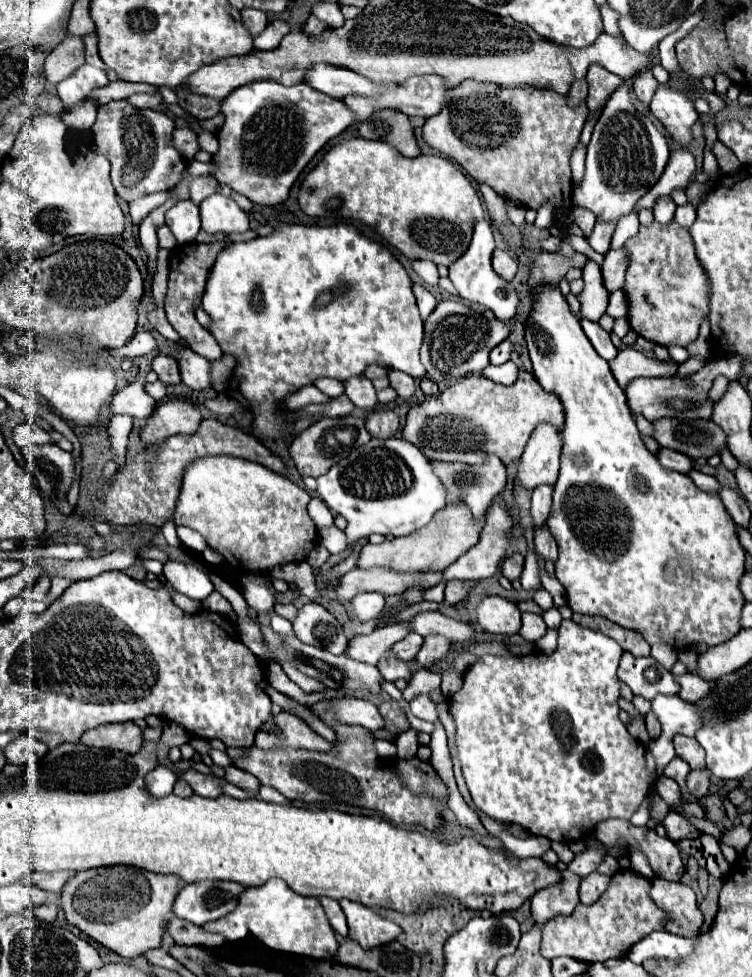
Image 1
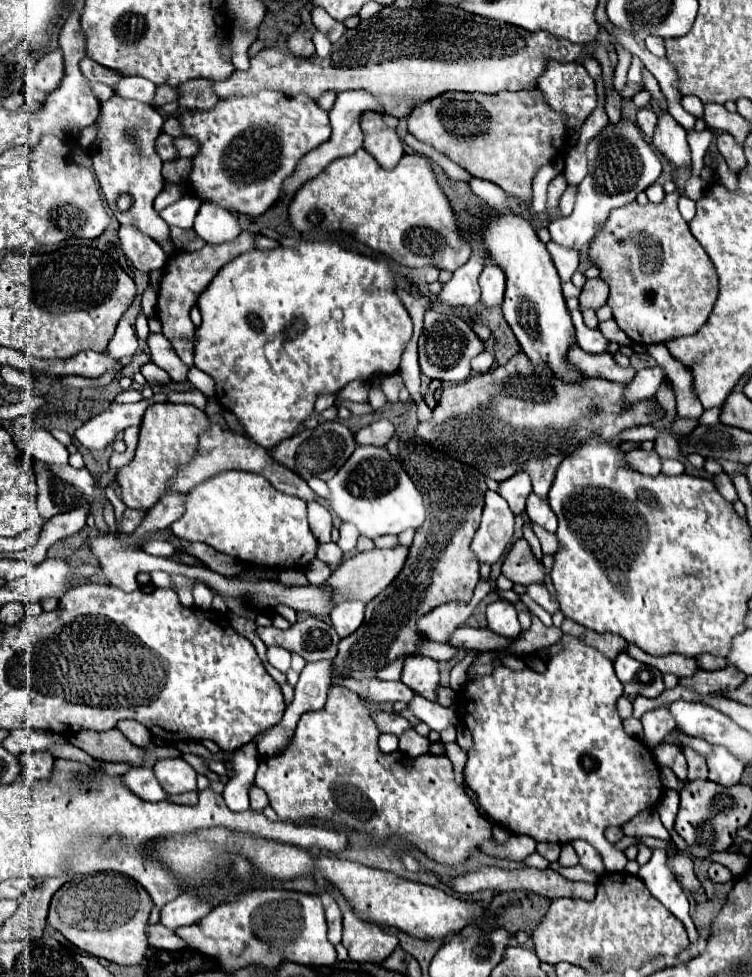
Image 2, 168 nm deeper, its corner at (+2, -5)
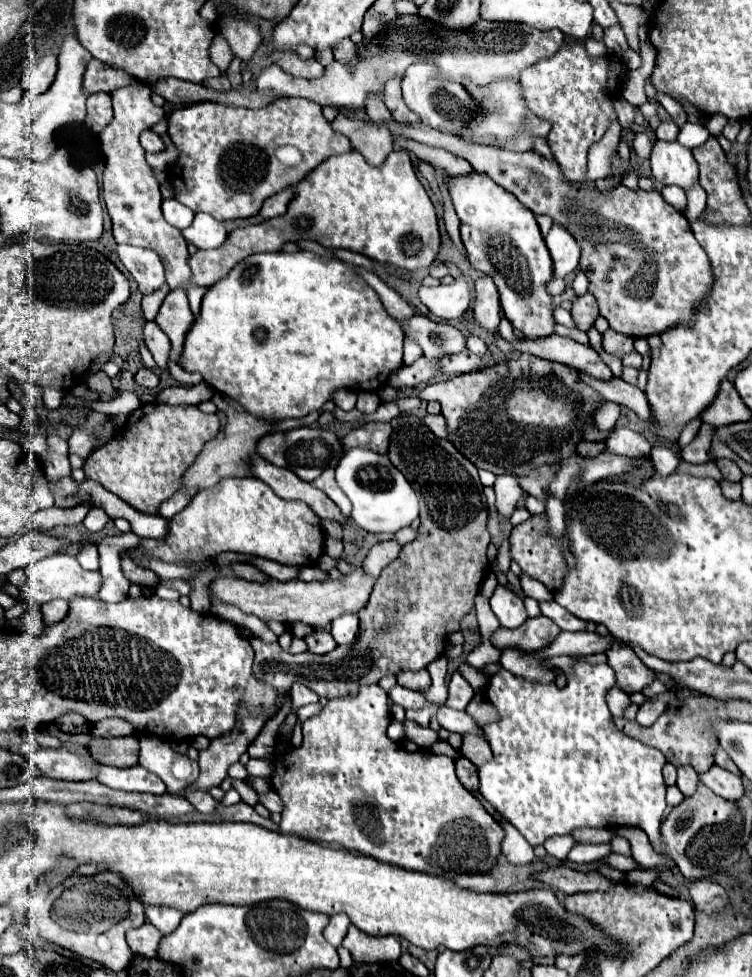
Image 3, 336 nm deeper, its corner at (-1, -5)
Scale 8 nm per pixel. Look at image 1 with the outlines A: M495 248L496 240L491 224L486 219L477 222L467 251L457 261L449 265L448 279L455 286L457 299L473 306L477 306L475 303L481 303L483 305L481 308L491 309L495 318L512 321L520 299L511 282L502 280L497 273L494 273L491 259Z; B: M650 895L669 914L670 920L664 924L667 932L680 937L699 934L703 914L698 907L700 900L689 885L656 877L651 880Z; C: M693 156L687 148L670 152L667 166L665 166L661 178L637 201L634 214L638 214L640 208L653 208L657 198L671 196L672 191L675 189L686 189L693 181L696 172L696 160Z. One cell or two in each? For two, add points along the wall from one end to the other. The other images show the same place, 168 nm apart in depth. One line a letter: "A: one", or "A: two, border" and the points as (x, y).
A: one
B: one
C: one

